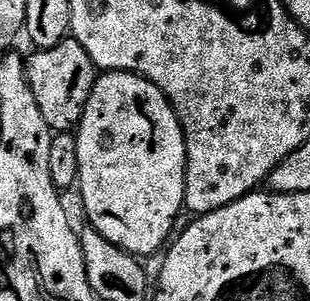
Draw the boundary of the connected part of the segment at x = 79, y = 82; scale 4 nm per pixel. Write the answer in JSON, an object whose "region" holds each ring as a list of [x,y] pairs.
{"region":[[[65,40],[55,47],[35,49],[31,58],[25,59],[26,79],[36,96],[36,104],[50,125],[51,131],[70,132],[84,116],[84,108],[94,87],[96,67],[84,48],[73,40]]]}

